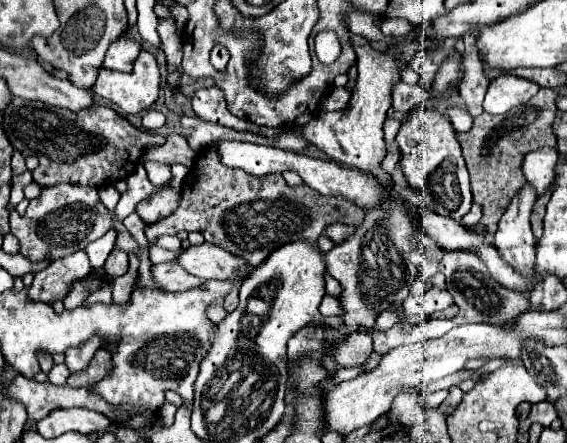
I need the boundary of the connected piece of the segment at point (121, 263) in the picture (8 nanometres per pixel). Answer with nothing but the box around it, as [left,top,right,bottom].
[105,249,129,277]

